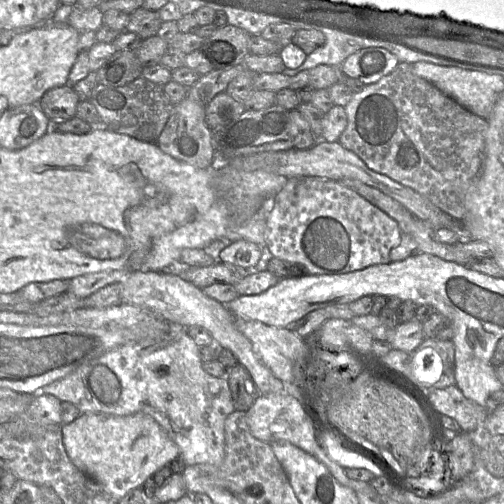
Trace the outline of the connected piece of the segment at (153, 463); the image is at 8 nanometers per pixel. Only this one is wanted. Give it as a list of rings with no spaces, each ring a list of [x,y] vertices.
[[[85,413],[73,422],[62,425],[61,430],[63,444],[71,462],[81,472],[100,484],[116,502],[129,491],[139,488],[156,471],[180,457],[180,449],[177,444],[169,438],[154,418],[145,413],[127,416]]]

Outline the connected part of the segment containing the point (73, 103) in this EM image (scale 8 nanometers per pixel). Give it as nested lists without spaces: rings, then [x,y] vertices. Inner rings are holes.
[[[66,84],[48,90],[41,97],[38,105],[48,119],[61,123],[76,115],[79,101],[73,87]]]

